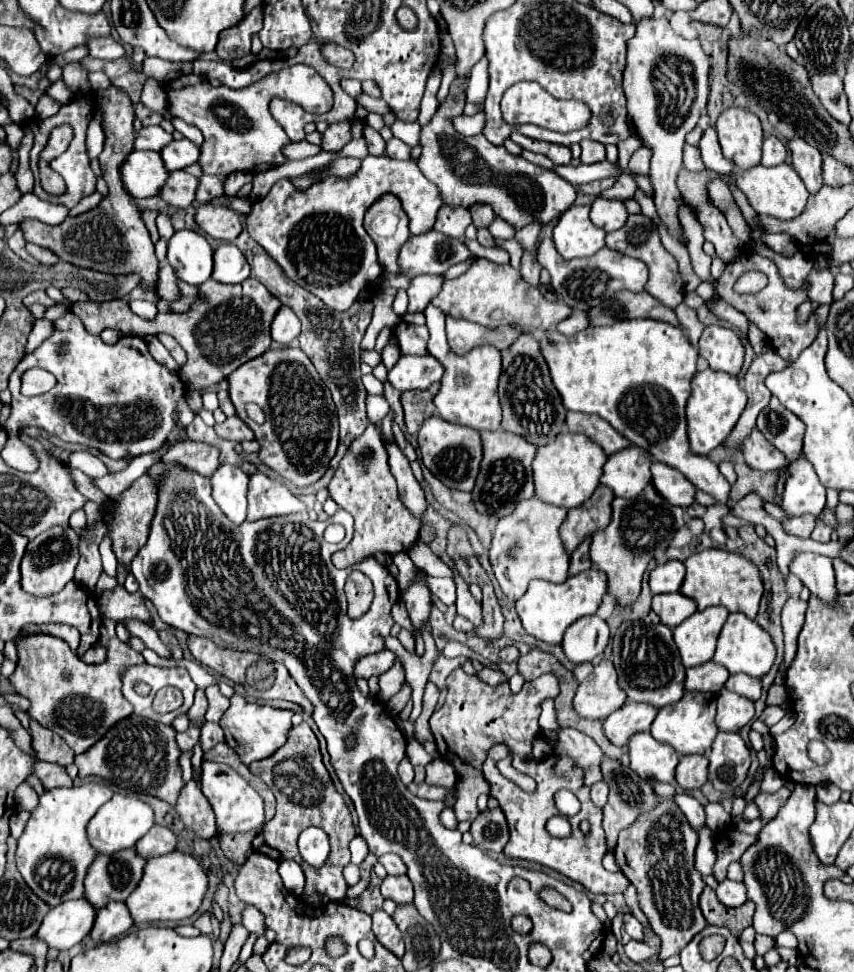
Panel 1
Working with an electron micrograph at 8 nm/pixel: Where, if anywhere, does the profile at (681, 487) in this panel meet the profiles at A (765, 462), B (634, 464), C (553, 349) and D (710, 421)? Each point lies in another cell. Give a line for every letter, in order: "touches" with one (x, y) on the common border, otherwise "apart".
A: apart
B: touches (650, 471)
C: touches (678, 471)
D: apart

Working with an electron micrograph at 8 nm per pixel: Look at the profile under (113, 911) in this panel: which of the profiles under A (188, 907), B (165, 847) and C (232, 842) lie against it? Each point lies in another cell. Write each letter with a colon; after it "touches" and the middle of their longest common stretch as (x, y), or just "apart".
A: touches (128, 912)
B: apart
C: apart

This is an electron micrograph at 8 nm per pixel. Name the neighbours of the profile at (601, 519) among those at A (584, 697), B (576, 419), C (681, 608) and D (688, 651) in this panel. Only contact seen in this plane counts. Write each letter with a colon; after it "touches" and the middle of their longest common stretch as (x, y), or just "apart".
A: apart
B: apart
C: apart
D: apart

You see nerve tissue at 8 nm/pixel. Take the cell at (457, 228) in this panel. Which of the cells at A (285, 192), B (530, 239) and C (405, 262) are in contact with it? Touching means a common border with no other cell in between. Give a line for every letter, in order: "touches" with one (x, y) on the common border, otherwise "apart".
A: touches (436, 217)
B: apart
C: touches (448, 235)

